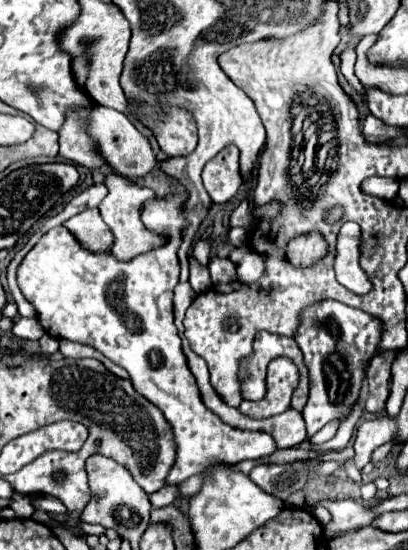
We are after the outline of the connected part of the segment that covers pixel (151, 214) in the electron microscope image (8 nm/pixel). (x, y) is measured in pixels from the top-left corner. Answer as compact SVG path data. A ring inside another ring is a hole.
M186 192L169 194L163 199L155 198L144 203L141 220L145 227L168 238L168 244L159 247L158 250L150 250L142 256L136 256L130 262L120 262L110 252L96 252L96 254L86 252L64 226L56 226L50 232L46 232L38 240L38 244L26 254L16 274L20 292L34 306L40 326L50 336L96 348L98 352L102 352L106 358L110 358L114 364L122 366L130 374L130 380L138 390L138 394L142 394L146 400L150 400L154 406L162 410L164 418L174 428L174 436L178 444L176 464L166 476L166 484L174 484L174 486L178 486L180 482L184 482L194 474L206 472L206 468L214 464L238 464L242 460L256 460L262 456L270 456L276 450L276 442L268 432L250 432L250 430L232 428L202 404L196 380L188 370L186 356L182 354L180 336L172 316L172 296L178 284L176 252L178 252L182 228L186 226L186 220L182 216L184 198Z

